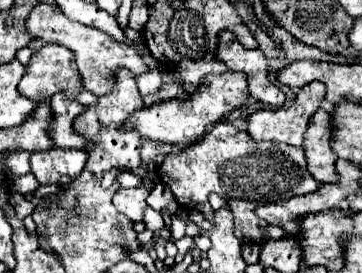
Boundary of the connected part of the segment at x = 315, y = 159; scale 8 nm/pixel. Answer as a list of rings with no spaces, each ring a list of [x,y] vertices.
[[[318,108],[314,118],[310,118],[306,142],[302,144],[302,148],[306,152],[310,174],[322,184],[340,180],[340,176],[336,172],[338,156],[330,148],[330,138],[334,132],[334,122],[330,122],[330,120],[332,120],[330,112]]]

